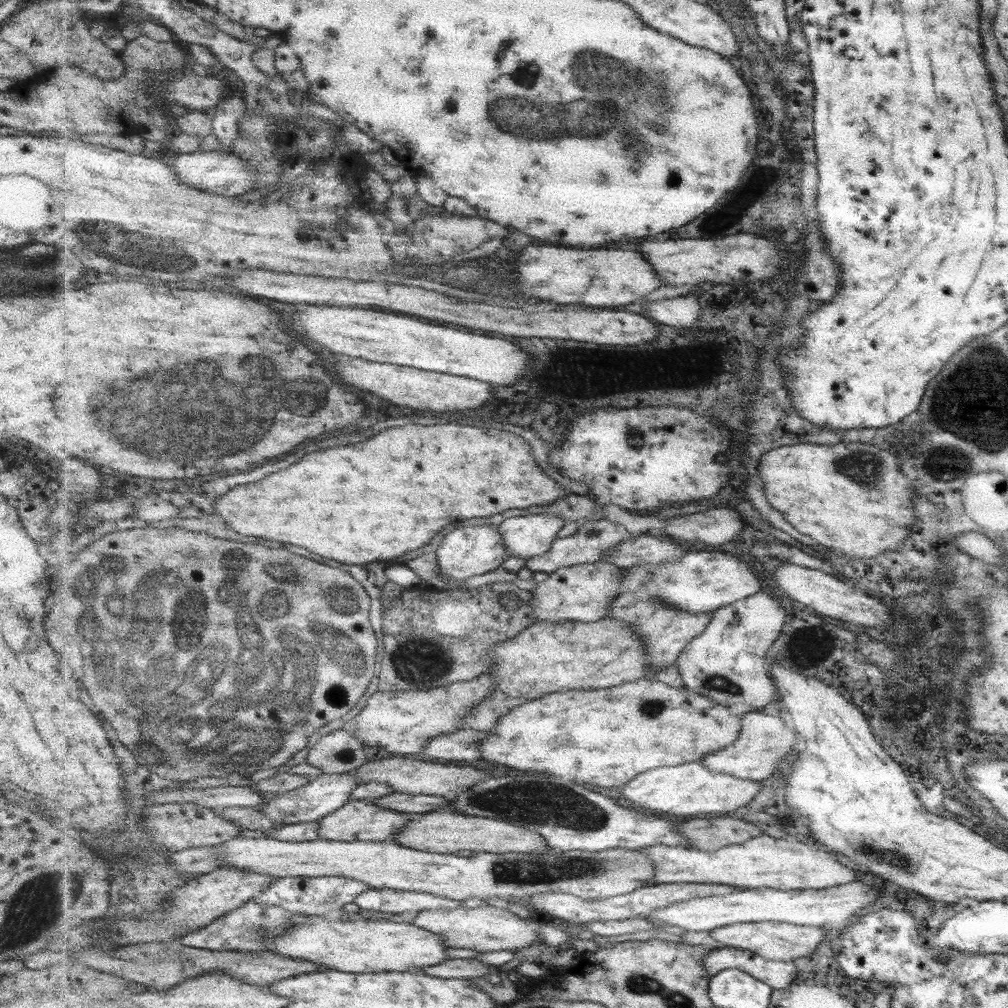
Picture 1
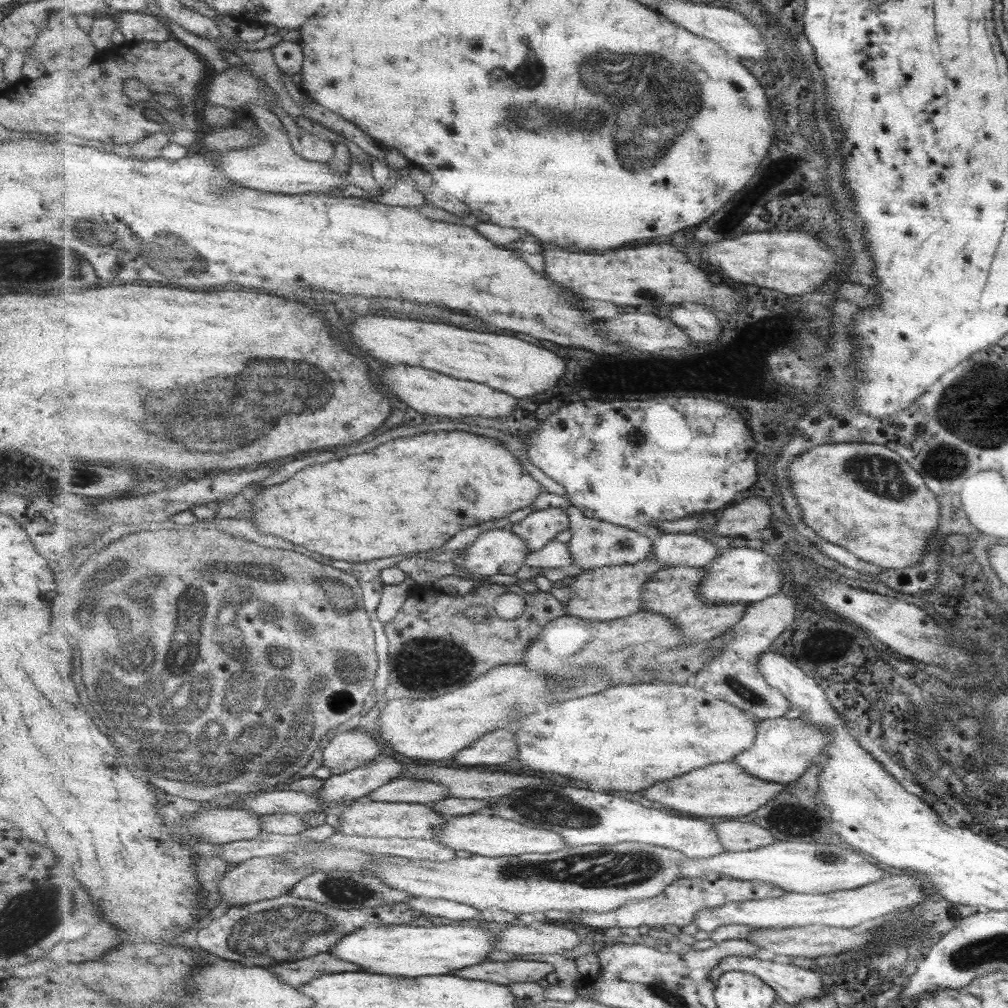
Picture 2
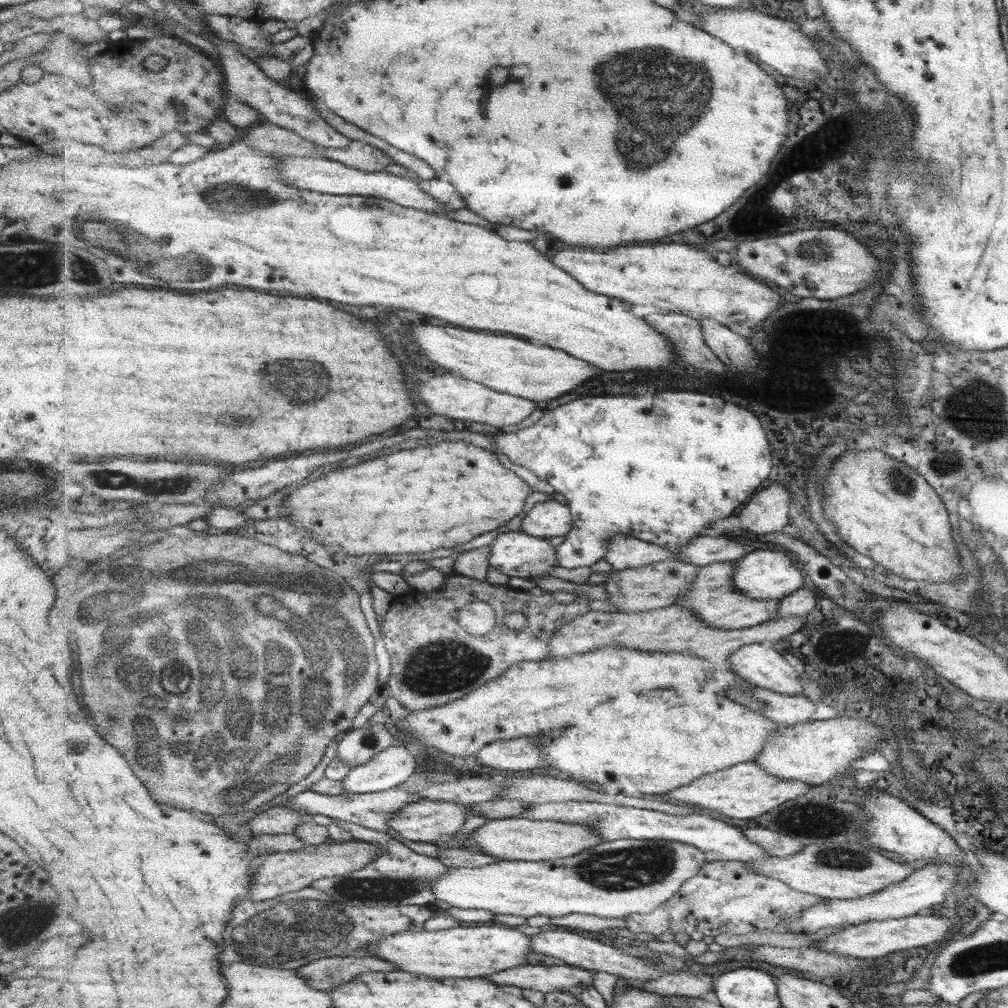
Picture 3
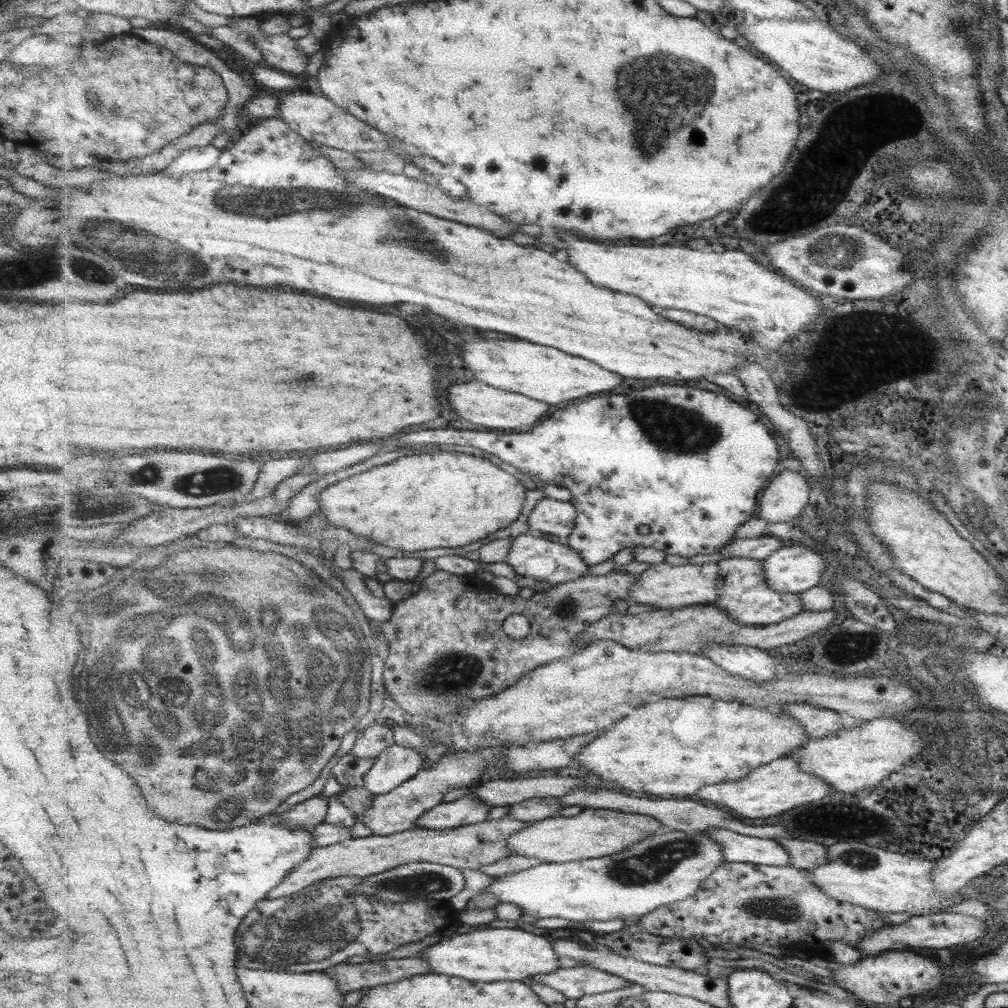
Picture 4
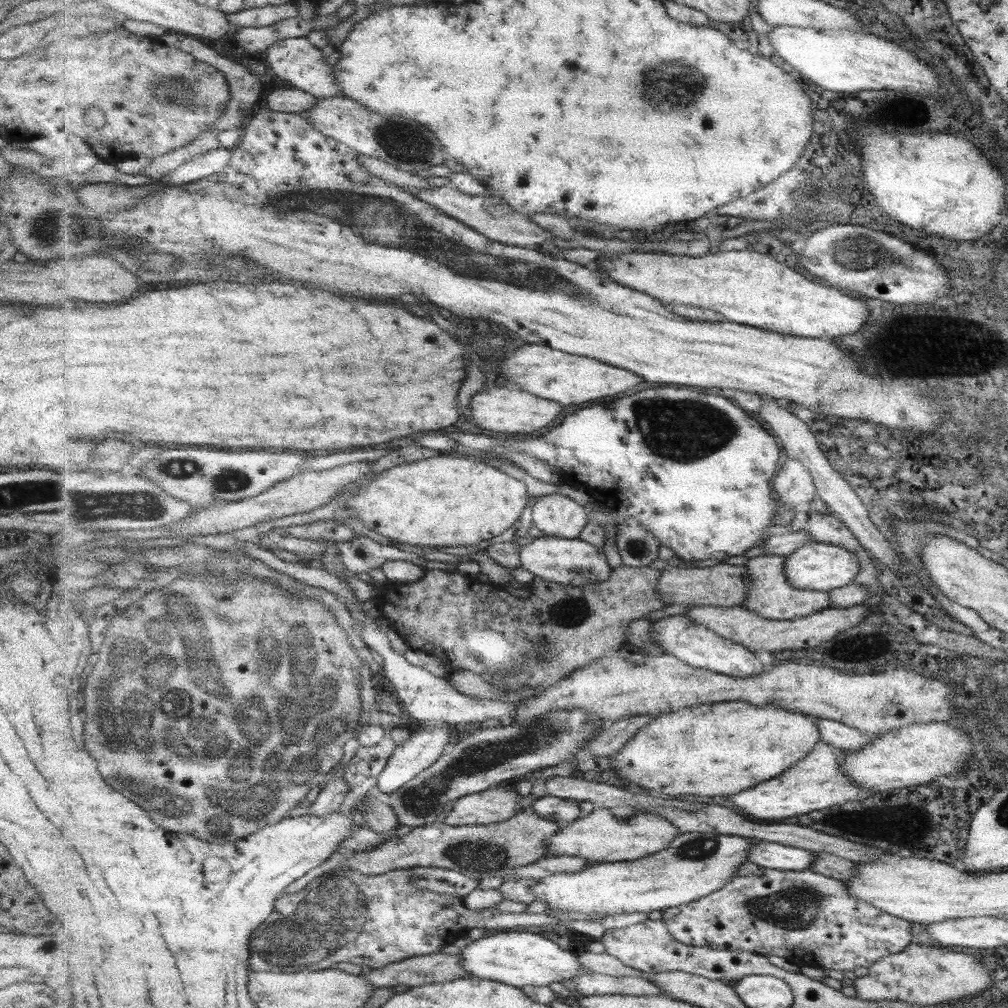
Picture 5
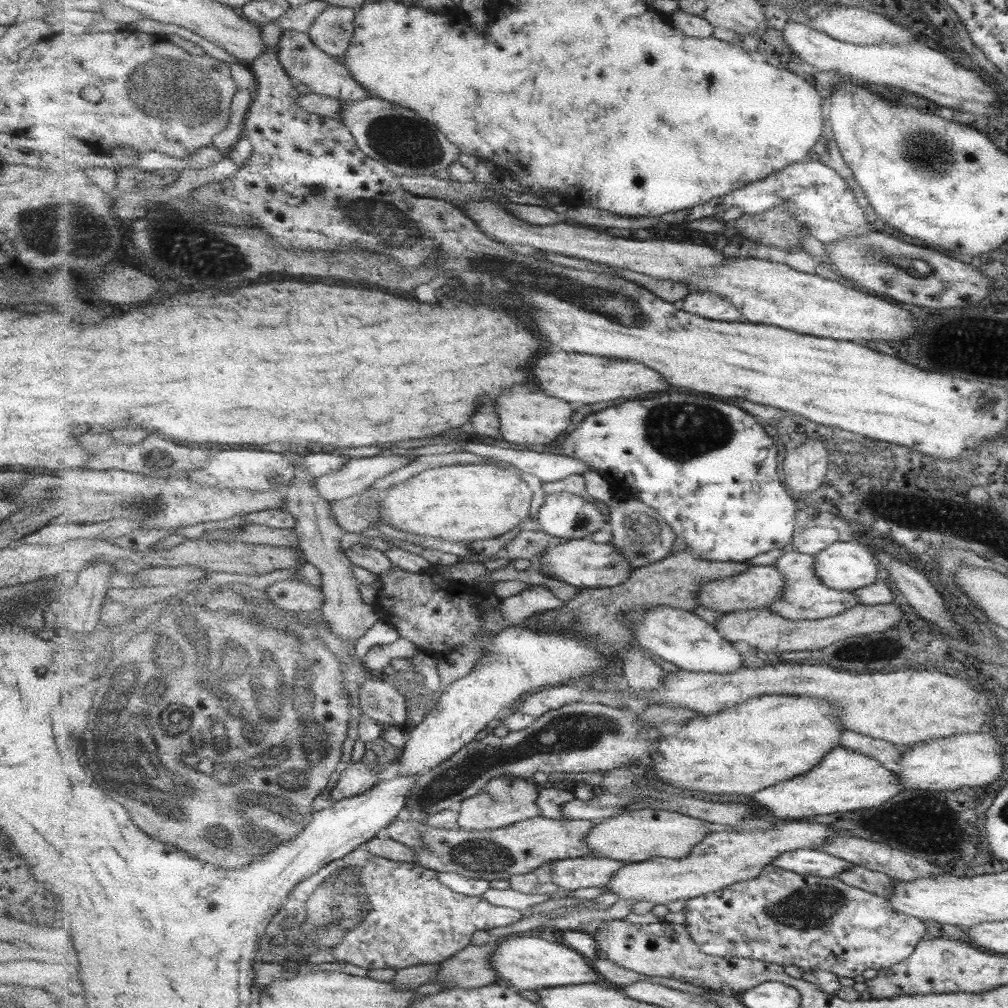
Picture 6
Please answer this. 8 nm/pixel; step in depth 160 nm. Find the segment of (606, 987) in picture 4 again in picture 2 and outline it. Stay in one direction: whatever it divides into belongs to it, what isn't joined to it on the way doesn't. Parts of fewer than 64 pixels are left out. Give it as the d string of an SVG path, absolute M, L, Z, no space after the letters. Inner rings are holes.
M529 960L489 961L462 968L455 975L468 979L496 982L505 986L515 982L545 980L556 968L549 962Z

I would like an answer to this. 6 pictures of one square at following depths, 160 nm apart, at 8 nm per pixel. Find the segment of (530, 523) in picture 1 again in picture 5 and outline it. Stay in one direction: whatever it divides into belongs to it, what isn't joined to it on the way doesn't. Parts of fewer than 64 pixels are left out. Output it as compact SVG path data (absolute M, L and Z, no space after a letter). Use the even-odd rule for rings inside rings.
M559 493L538 497L532 513L536 532L549 537L579 539L590 522L587 506Z

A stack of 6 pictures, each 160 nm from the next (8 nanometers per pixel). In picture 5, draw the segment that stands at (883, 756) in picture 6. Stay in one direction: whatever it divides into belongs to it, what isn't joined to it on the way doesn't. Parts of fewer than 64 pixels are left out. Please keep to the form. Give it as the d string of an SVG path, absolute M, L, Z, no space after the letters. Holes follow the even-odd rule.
M831 718L818 720L818 725L823 728L823 730L819 730L822 742L842 752L857 751L873 739L873 736L863 736L848 724Z

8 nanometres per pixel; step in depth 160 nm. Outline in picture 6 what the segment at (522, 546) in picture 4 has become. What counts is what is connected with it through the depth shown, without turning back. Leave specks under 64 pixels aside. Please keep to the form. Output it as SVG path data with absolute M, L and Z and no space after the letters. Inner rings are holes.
M590 538L571 539L567 543L544 550L537 563L533 564L538 569L543 569L545 574L579 589L597 589L625 584L636 569L613 544L597 544Z

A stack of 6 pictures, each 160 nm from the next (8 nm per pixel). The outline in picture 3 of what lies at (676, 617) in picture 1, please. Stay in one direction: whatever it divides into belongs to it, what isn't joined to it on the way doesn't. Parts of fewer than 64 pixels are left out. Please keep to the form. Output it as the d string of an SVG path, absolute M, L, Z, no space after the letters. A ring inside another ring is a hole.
M714 562L700 567L698 577L690 586L690 592L680 596L675 605L692 610L699 618L711 623L711 626L722 629L746 629L773 621L780 609L780 600L758 599L744 595L734 585L736 564L732 562Z

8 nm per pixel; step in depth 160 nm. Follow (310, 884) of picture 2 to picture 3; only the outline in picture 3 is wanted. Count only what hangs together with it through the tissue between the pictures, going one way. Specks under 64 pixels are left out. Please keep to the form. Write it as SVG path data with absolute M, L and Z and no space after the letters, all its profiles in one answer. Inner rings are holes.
M391 837L391 846L372 864L363 870L356 870L347 876L327 876L312 882L317 890L325 891L337 902L346 904L347 907L399 907L408 905L431 905L438 899L433 885L442 874L450 868L439 859L418 854L402 844L400 840Z

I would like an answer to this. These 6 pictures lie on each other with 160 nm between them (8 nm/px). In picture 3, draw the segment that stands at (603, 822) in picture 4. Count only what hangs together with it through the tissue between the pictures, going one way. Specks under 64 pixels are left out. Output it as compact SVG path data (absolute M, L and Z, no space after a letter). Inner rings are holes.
M527 816L489 819L472 833L483 853L502 858L503 861L541 862L542 860L557 860L558 858L581 854L584 850L597 846L604 841L591 828L581 826L581 824L534 820Z

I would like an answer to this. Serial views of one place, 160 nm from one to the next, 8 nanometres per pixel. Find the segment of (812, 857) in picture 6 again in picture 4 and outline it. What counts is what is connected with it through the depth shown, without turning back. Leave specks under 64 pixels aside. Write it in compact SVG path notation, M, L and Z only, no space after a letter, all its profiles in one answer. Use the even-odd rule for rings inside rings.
M709 827L701 834L715 839L729 862L748 862L753 865L787 866L791 862L788 850L770 838L743 835L727 828Z

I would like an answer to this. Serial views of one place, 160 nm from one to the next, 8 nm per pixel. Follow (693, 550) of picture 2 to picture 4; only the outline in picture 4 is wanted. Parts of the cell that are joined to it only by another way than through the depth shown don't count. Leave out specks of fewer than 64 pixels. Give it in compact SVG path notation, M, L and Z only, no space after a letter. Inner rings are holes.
M766 533L764 536L753 538L734 538L725 549L718 553L725 558L754 558L761 561L764 558L769 558L782 546L783 541L780 538Z

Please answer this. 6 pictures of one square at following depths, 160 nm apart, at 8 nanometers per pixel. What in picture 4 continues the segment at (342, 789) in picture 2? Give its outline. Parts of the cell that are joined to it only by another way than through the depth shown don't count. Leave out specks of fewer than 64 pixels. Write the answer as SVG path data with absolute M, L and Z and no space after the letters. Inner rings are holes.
M394 745L376 758L365 775L364 787L374 795L391 793L423 769L423 756L408 747Z

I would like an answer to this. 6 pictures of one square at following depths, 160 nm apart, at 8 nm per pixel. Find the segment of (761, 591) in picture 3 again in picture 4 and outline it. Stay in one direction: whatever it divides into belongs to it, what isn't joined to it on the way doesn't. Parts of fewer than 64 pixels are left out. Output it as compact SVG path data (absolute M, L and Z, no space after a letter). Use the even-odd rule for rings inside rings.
M803 545L781 547L761 562L766 568L766 577L771 588L784 593L800 594L807 592L815 586L821 585L823 574L827 572L827 562L823 560L821 552Z

